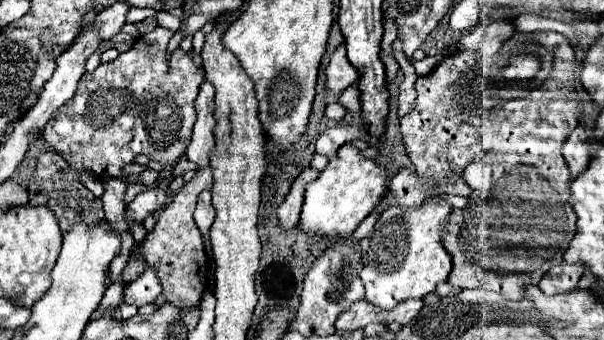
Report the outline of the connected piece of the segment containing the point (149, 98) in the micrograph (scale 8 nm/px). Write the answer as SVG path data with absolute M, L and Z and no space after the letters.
M155 27L151 33L141 35L133 47L121 53L115 61L101 63L93 73L83 73L71 103L61 107L55 119L43 131L43 139L65 157L71 169L87 171L97 177L103 177L103 173L109 177L121 177L123 167L131 163L135 155L143 153L163 165L161 175L169 175L171 167L179 161L179 157L185 155L191 141L191 129L197 119L193 101L201 83L205 81L205 71L203 67L195 65L193 51L175 49L171 55L167 55L167 43L171 37L171 29Z

